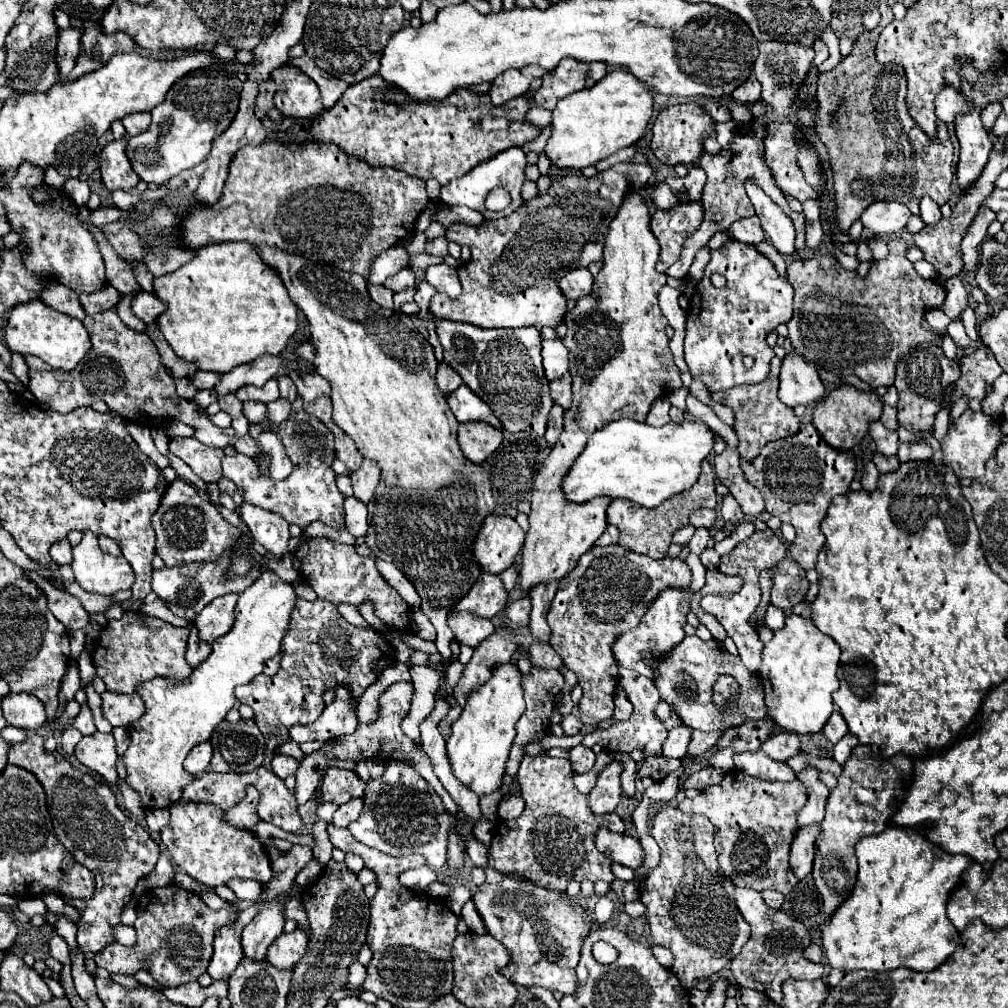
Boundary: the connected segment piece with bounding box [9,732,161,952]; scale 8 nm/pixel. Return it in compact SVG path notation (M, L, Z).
M29 732L29 736L9 748L9 764L33 772L45 788L49 814L53 820L59 842L79 860L85 868L95 872L95 898L93 902L69 902L79 912L77 944L81 952L99 952L103 946L115 942L113 926L121 922L121 910L131 898L137 880L145 878L157 864L161 848L149 838L149 832L127 818L117 806L113 790L95 780L91 774L77 770L61 752L47 752L43 736Z

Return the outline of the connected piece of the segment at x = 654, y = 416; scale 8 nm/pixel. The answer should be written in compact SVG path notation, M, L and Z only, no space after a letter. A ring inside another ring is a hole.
M667 396L657 398L657 400L653 402L653 406L651 406L649 416L647 416L647 424L651 424L651 426L663 426L663 424L671 422L671 418L669 418L669 408L671 408L671 402L669 402Z

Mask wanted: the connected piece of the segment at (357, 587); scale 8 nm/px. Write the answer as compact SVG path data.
M309 538L309 542L301 544L295 550L295 556L301 562L301 576L303 580L317 592L321 600L327 600L331 604L351 604L355 608L363 606L363 602L371 602L375 606L375 616L381 618L381 622L389 628L409 632L411 630L411 608L409 604L383 580L383 576L377 572L373 558L359 556L353 546L327 542L327 538Z

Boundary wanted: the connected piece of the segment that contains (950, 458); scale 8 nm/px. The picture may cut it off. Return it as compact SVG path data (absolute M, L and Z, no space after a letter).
M967 410L957 422L955 426L949 426L949 434L945 436L945 440L941 442L943 448L943 462L947 462L947 466L959 476L959 478L979 478L983 476L983 468L985 468L985 460L995 452L997 440L1001 438L999 432L999 422L989 418L983 412L973 412Z

